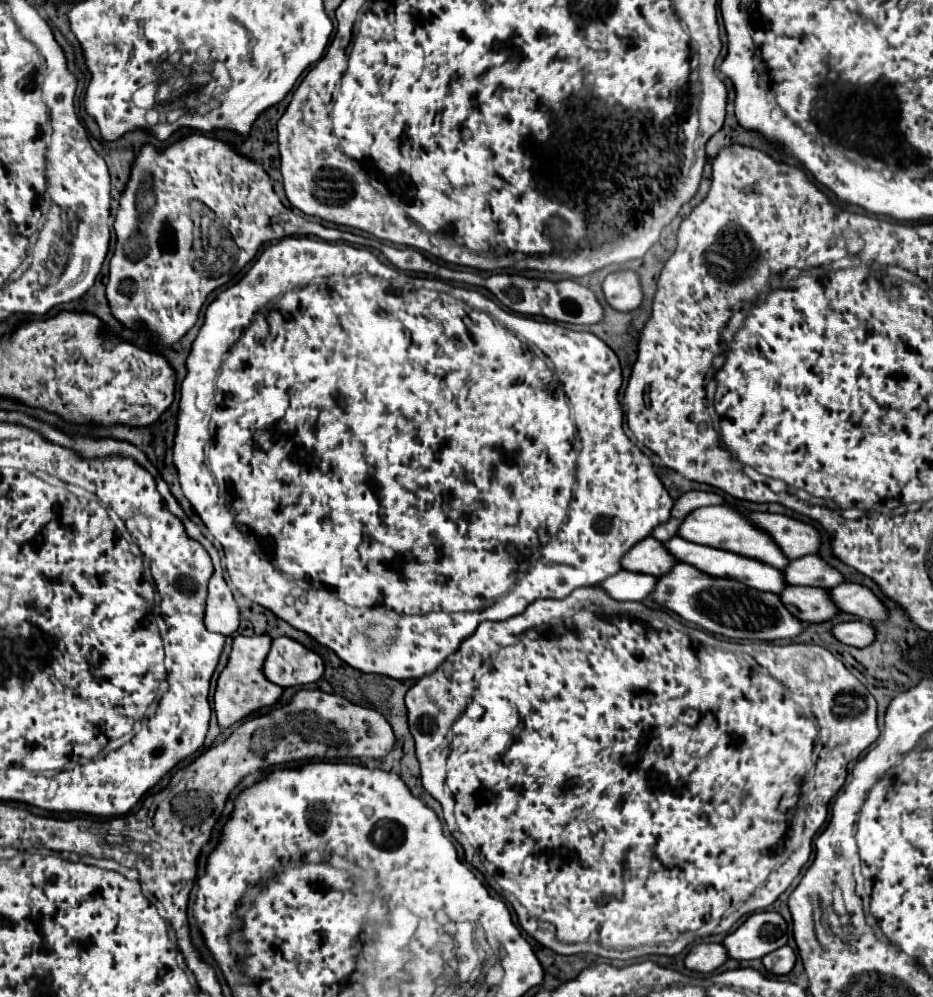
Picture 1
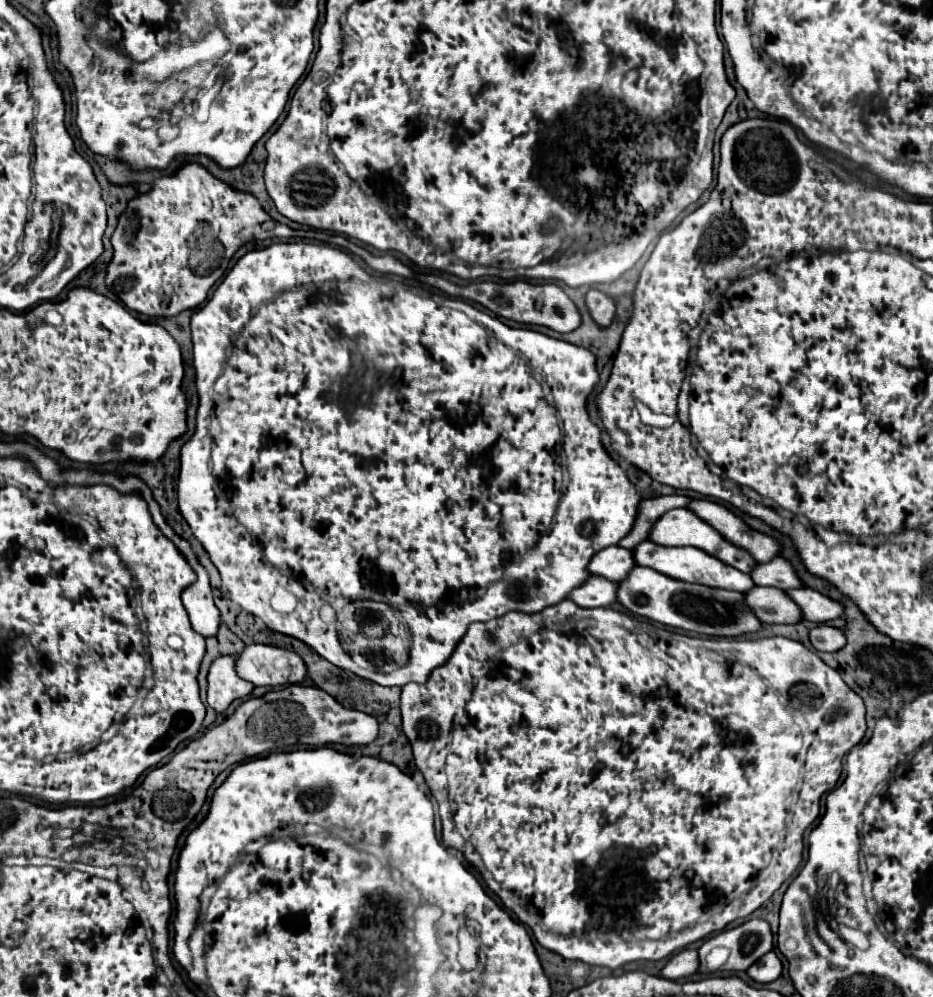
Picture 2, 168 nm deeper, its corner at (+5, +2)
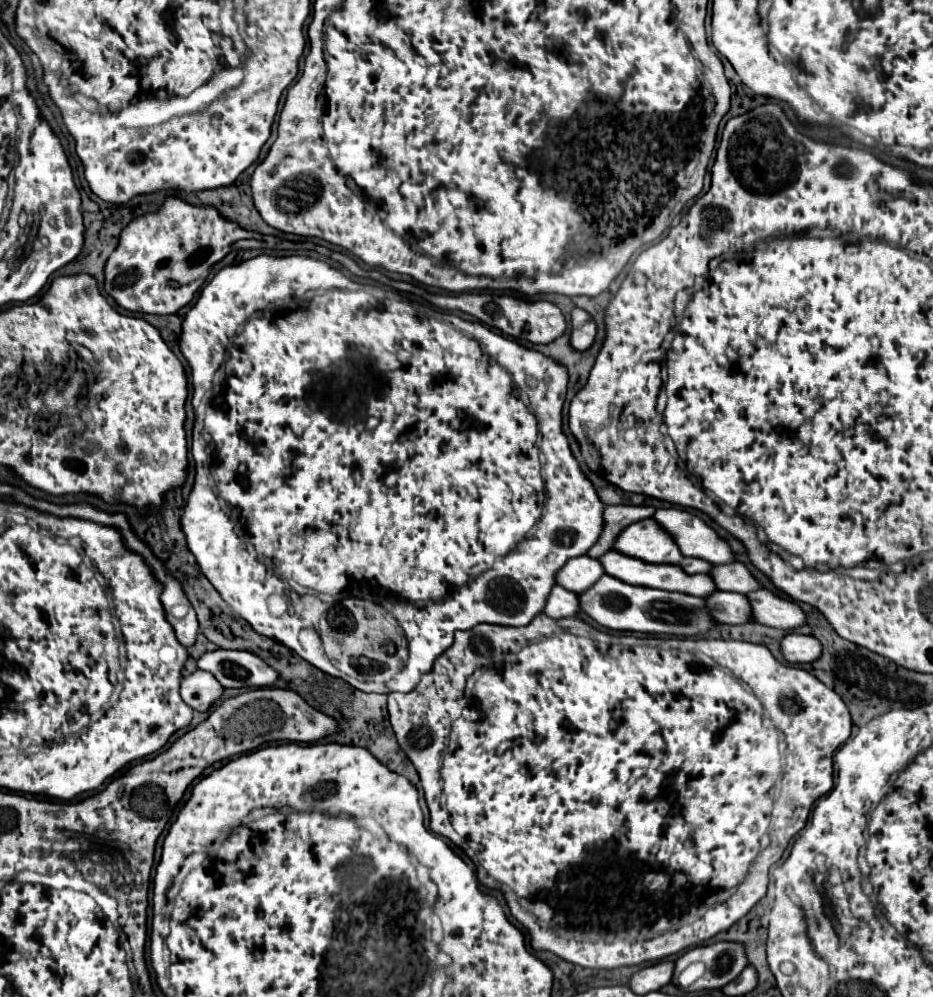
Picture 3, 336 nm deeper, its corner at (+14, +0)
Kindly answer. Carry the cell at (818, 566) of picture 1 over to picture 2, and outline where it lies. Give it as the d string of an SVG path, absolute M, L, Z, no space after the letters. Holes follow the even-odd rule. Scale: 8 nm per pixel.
M776 556L766 564L758 564L752 570L752 580L758 586L776 586L782 590L804 586L804 582L796 574L794 564L782 556Z

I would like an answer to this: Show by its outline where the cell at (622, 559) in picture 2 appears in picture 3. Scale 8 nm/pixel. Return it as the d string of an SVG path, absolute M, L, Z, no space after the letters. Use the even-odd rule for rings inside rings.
M577 556L565 562L565 566L557 572L557 584L565 590L581 594L583 590L591 588L597 582L597 578L601 578L601 574L603 568L595 558Z

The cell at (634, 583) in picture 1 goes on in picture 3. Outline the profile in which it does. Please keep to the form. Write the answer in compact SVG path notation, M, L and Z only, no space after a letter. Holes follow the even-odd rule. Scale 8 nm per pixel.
M553 586L547 602L545 602L545 608L543 608L543 614L547 614L549 618L553 620L559 620L559 618L569 618L569 616L575 616L579 612L579 600L577 600L577 594L561 588L561 586Z

